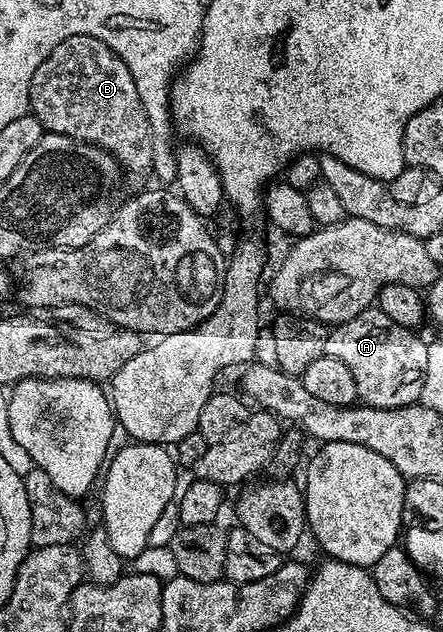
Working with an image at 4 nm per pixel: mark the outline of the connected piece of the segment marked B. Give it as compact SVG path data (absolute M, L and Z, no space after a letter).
M70 35L56 44L54 50L35 68L30 80L31 115L38 118L45 131L74 138L83 144L106 149L124 167L125 175L138 180L152 173L153 151L150 145L149 119L142 107L138 88L126 64L101 39L93 35Z

